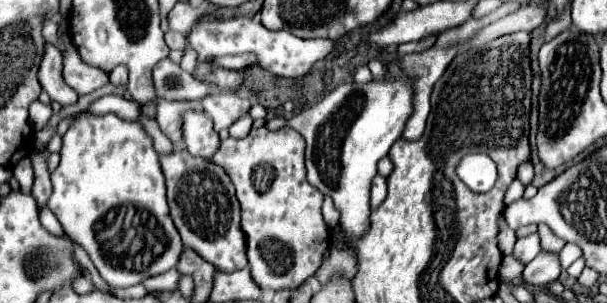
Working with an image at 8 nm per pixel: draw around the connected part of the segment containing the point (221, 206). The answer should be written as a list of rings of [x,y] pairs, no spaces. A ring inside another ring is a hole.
[[[173,151],[171,155],[161,157],[161,167],[165,173],[171,217],[183,239],[183,245],[197,251],[219,271],[231,273],[247,267],[245,233],[239,225],[239,201],[227,173],[215,163],[193,157],[187,151]]]

